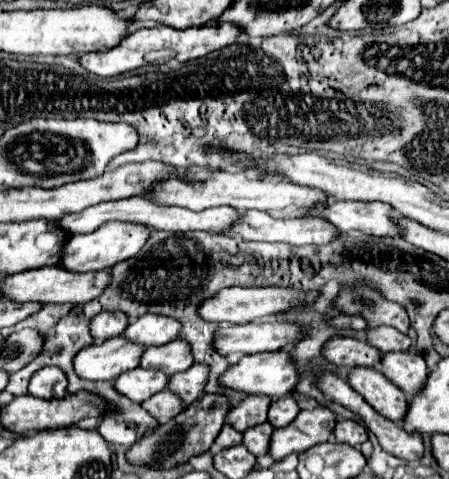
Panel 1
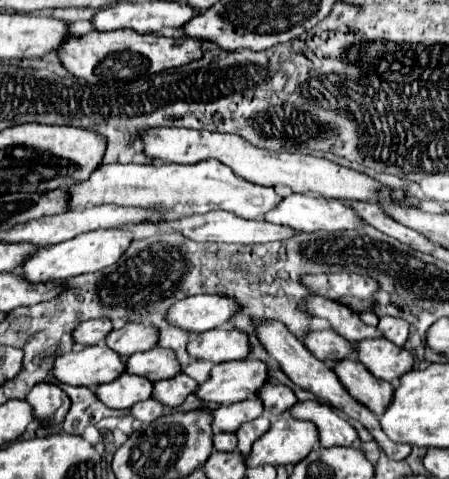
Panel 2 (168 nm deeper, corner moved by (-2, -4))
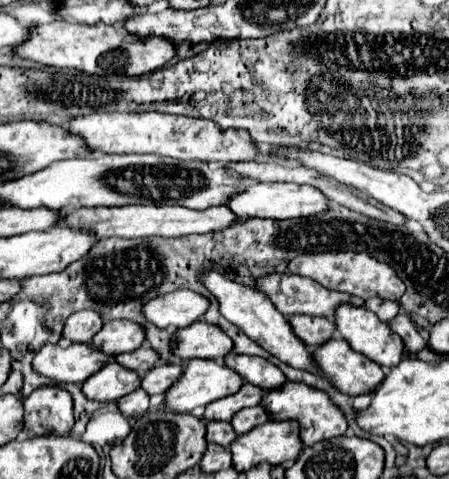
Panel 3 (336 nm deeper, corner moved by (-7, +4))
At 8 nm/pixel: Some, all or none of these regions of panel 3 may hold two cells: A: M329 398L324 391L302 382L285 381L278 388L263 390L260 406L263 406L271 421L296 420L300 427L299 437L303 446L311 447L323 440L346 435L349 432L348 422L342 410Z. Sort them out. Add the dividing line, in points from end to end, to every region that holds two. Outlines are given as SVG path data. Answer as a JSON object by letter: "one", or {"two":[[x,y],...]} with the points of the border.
{"A":"one"}

